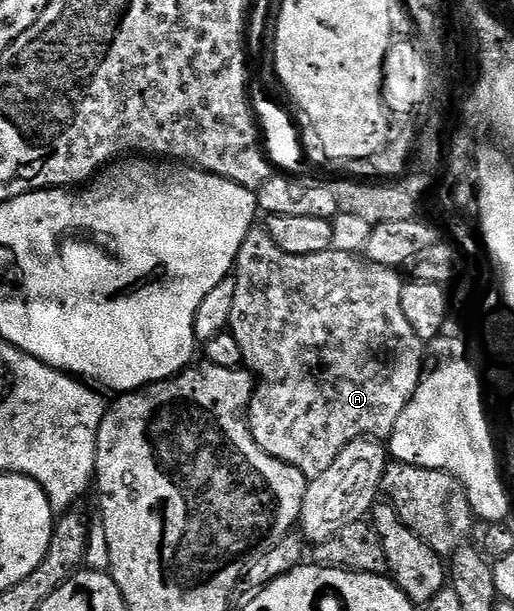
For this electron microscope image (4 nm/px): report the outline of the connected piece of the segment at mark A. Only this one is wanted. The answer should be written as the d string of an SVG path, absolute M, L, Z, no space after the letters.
M252 229L248 233L248 237L244 237L244 245L240 245L238 260L234 263L232 272L234 299L232 298L230 303L232 334L236 337L236 341L242 343L245 362L251 363L251 365L249 364L251 368L258 367L261 363L278 363L278 371L266 367L262 372L257 372L254 395L250 398L248 408L248 426L256 445L260 445L260 449L264 453L300 469L300 473L304 473L307 480L312 480L320 477L320 473L324 473L324 469L328 469L328 465L332 465L332 461L336 461L336 457L340 457L342 450L352 441L367 437L379 441L389 440L396 421L399 420L418 387L417 381L421 375L420 367L424 364L423 342L412 329L412 325L402 318L399 308L404 279L403 276L398 276L401 274L395 268L381 267L358 255L349 255L333 249L293 255L292 252L285 251L268 232L258 230Z

